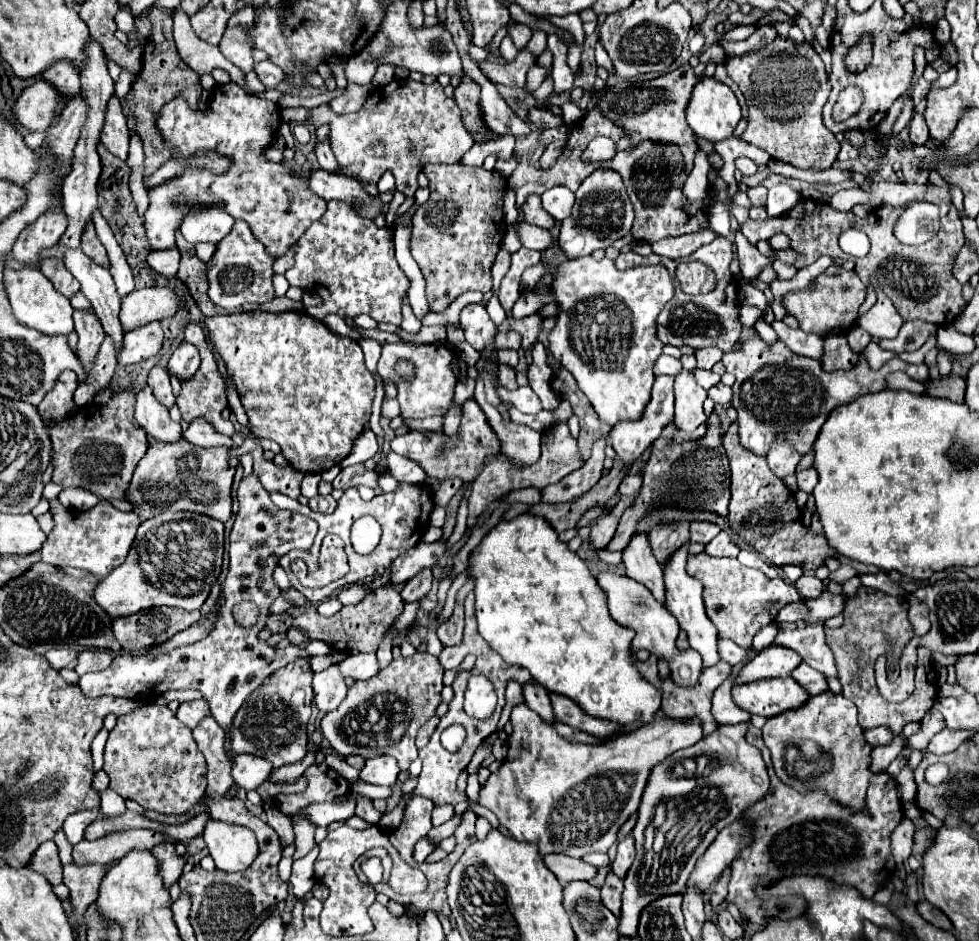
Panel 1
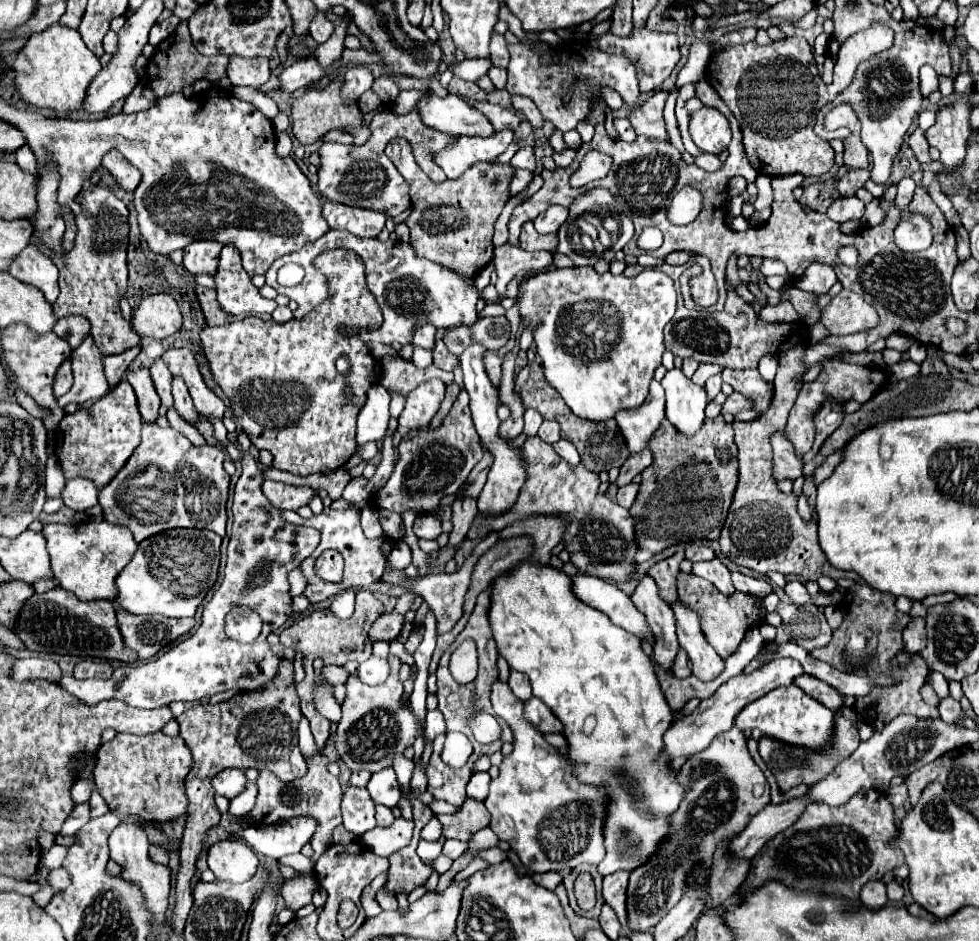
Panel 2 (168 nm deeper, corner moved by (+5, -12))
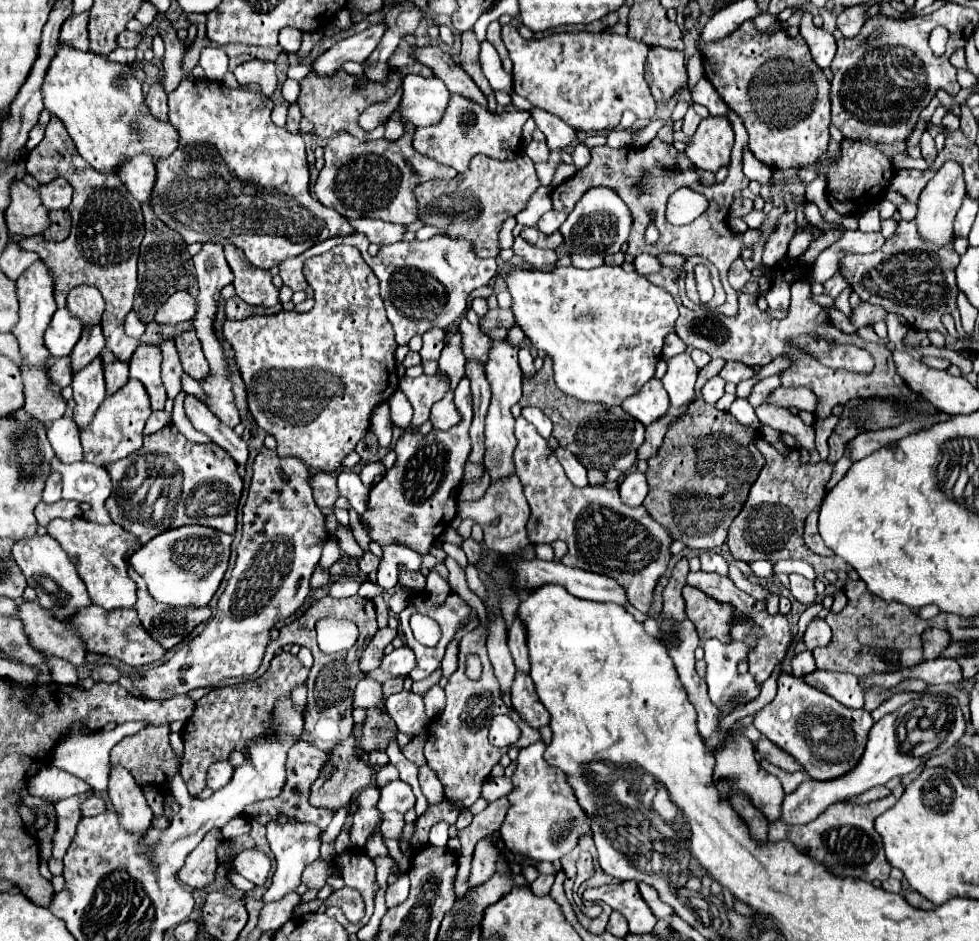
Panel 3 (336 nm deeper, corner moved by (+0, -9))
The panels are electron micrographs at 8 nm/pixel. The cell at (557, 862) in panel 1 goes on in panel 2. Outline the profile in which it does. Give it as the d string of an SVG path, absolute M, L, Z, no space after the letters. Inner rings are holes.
M534 873L532 875L532 881L540 887L546 887L550 891L554 891L554 887L562 881L562 877L558 873Z

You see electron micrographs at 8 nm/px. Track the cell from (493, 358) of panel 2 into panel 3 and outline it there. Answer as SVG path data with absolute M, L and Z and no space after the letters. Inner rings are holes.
M461 318L459 324L461 332L461 344L463 344L463 354L467 360L477 360L481 366L487 364L487 356L493 348L491 340L479 330L477 324L469 324L467 318Z

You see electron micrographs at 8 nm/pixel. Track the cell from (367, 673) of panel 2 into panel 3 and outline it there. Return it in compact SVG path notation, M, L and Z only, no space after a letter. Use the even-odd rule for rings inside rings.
M401 646L393 650L391 654L385 654L381 660L381 668L389 672L391 676L401 676L409 674L415 668L415 654L409 646Z

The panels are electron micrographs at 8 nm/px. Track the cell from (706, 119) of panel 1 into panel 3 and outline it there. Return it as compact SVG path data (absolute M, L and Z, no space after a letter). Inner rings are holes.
M707 116L701 120L693 142L687 146L685 154L691 162L709 172L717 172L719 166L729 164L733 148L733 128L725 116Z

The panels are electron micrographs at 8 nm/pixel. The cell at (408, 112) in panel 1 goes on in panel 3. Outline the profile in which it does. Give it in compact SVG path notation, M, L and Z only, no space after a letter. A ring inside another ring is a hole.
M405 124L405 134L391 142L387 138L373 142L359 142L351 134L339 134L331 138L325 146L325 166L315 184L315 196L327 208L337 210L347 218L381 218L385 222L409 224L417 220L417 202L413 196L415 182L421 180L451 180L457 172L449 166L437 164L431 158L415 152L411 136L415 134L413 124ZM417 170L419 178L413 178Z

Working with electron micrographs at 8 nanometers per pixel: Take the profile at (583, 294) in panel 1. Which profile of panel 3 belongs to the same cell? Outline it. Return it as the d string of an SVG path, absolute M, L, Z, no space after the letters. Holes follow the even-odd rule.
M573 266L567 268L555 268L551 272L541 272L541 270L523 270L523 268L515 268L509 278L507 278L507 288L513 296L513 314L515 314L515 322L517 326L523 328L525 336L531 340L531 344L535 348L541 348L545 354L551 356L553 360L553 370L555 370L555 384L559 390L563 390L565 394L583 400L583 402L591 402L591 404L607 404L607 406L621 406L623 400L627 400L627 396L633 396L635 392L639 392L639 388L643 388L645 382L649 382L655 374L655 364L661 360L661 348L663 348L663 340L667 334L673 332L673 324L679 316L677 312L677 304L673 300L673 296L657 286L651 284L645 276L639 276L637 272L625 272L621 266L597 266L591 270L579 270Z

